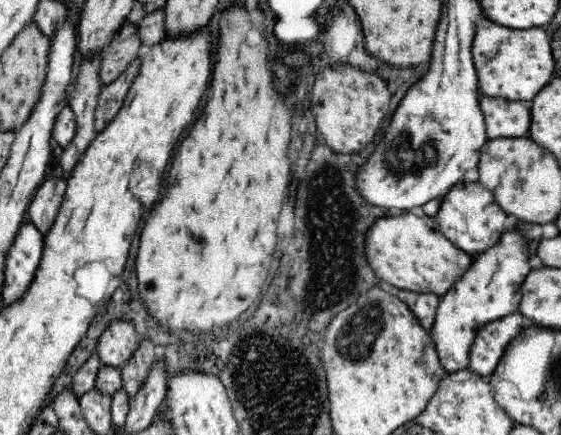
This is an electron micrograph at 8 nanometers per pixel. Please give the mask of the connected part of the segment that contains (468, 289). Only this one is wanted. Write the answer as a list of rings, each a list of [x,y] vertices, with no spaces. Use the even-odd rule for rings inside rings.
[[[509,224],[493,247],[472,255],[469,269],[441,297],[429,332],[440,364],[448,374],[467,369],[469,349],[481,327],[518,311],[522,297],[521,283],[531,271],[527,246],[517,226]]]

